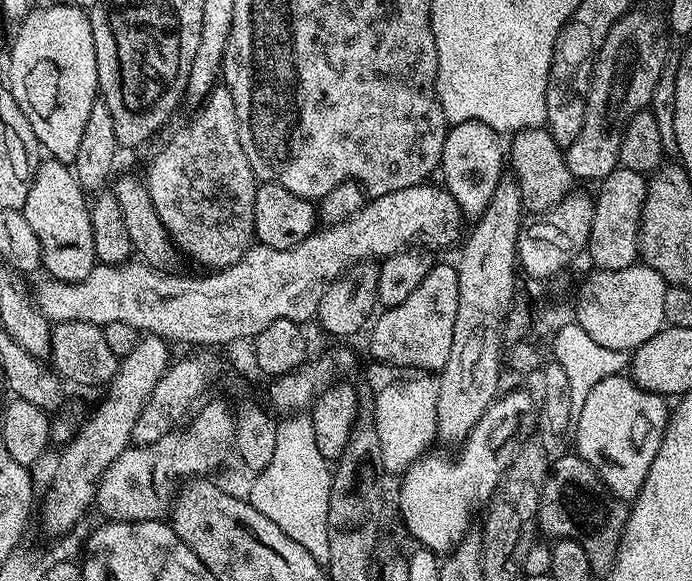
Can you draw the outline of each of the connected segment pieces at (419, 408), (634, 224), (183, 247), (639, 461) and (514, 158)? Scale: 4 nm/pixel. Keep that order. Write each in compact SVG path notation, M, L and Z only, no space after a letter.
M420 374L417 380L408 380L400 392L376 397L376 428L381 443L381 462L385 473L403 474L411 464L429 451L436 437L436 415L438 414L438 383L431 375Z
M617 166L599 181L598 187L600 189L594 192L593 224L590 226L586 255L602 271L626 270L640 260L640 219L648 180L645 173Z
M223 86L213 88L197 108L200 109L149 158L148 173L143 173L142 179L148 186L150 202L154 202L154 210L158 210L158 218L162 218L173 245L183 255L185 252L193 256L204 267L201 269L219 270L238 262L238 258L242 258L254 243L254 198L258 181L242 150L230 90Z
M627 375L602 378L602 382L586 394L582 410L575 413L575 455L591 466L612 495L631 502L642 490L646 474L650 474L650 462L654 462L654 454L658 454L658 446L662 446L669 415L670 404L665 397L642 390Z
M544 126L523 128L521 132L515 133L511 140L506 148L506 156L510 161L511 175L522 194L525 209L529 213L551 212L553 208L564 202L574 188L574 177L570 174L568 163L564 160L564 152L556 145L554 138Z

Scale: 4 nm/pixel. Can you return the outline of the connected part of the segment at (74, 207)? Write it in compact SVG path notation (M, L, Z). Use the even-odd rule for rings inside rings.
M44 158L36 165L32 185L22 209L30 230L38 234L42 250L40 263L53 280L78 282L90 274L98 261L94 250L94 230L90 226L90 200L69 165Z

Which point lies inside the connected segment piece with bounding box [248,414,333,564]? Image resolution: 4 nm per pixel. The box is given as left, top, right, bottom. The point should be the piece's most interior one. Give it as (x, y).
(293, 491)

